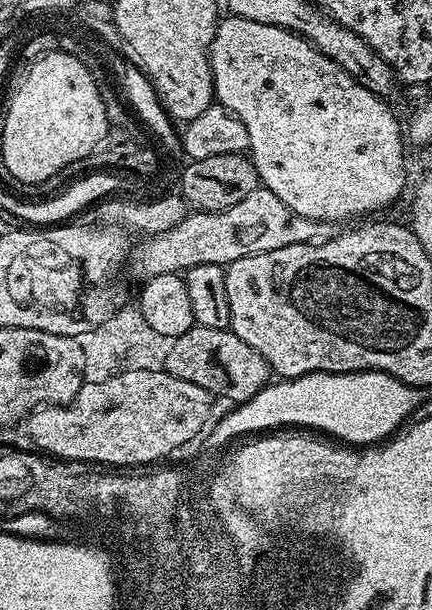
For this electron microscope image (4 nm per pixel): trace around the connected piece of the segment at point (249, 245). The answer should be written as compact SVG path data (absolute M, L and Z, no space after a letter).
M259 186L244 201L236 201L223 211L194 211L188 213L180 221L180 225L172 225L159 235L151 235L133 248L128 269L143 280L151 279L164 273L173 275L184 273L196 265L223 265L236 261L240 257L248 257L256 253L272 253L272 249L284 249L284 245L300 245L301 243L323 243L336 233L335 224L322 223L319 219L300 217L276 193L266 187Z

